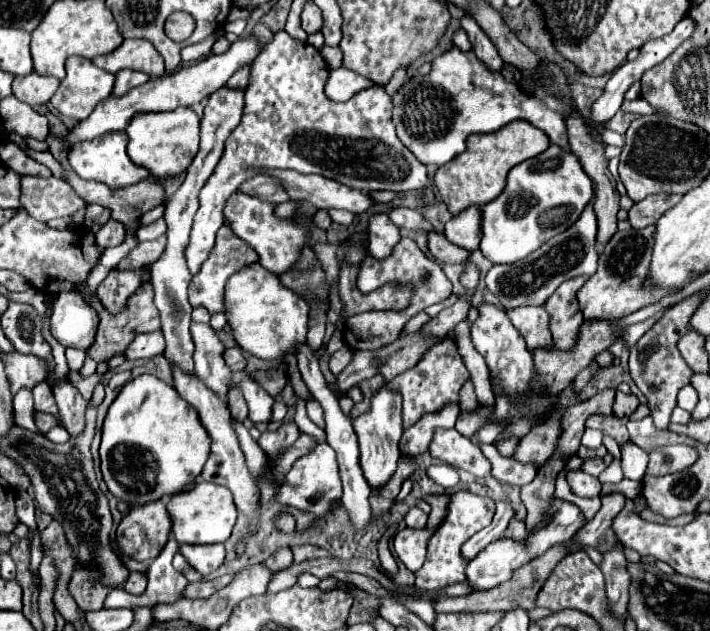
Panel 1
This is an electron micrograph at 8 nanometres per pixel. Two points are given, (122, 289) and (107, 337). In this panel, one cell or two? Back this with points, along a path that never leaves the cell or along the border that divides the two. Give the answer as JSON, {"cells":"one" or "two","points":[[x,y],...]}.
{"cells":"two","points":[[96,298],[100,300],[110,314],[116,315],[125,311],[128,300],[142,284]]}

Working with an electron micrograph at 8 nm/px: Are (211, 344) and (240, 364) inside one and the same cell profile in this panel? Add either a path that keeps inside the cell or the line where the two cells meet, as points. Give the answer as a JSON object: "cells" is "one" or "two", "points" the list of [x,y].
{"cells":"two","points":[[227,349],[223,353],[223,359],[226,361],[226,364],[230,367],[230,370],[233,372]]}

